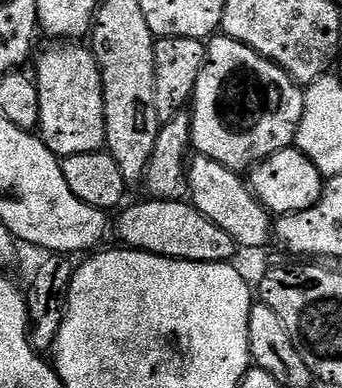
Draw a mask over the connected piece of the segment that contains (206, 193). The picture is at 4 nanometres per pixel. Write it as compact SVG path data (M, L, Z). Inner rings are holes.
M197 156L188 163L187 177L189 180L188 197L193 207L203 212L207 220L219 224L223 232L228 232L235 239L238 247L259 248L270 245L271 215L249 189L248 181L238 171L229 170L223 164L210 158Z

